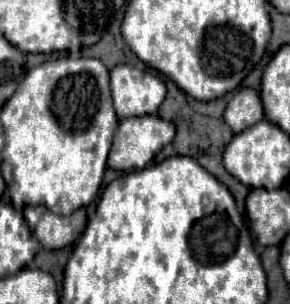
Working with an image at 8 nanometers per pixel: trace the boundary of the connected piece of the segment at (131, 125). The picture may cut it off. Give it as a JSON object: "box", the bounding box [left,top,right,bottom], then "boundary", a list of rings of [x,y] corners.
{"box":[108,115,174,171],"boundary":[[[142,115],[142,117],[128,117],[120,121],[120,127],[116,131],[110,157],[108,157],[108,167],[116,171],[132,171],[132,169],[144,169],[154,155],[168,145],[174,139],[174,125],[170,121],[160,119],[158,115]]]}

